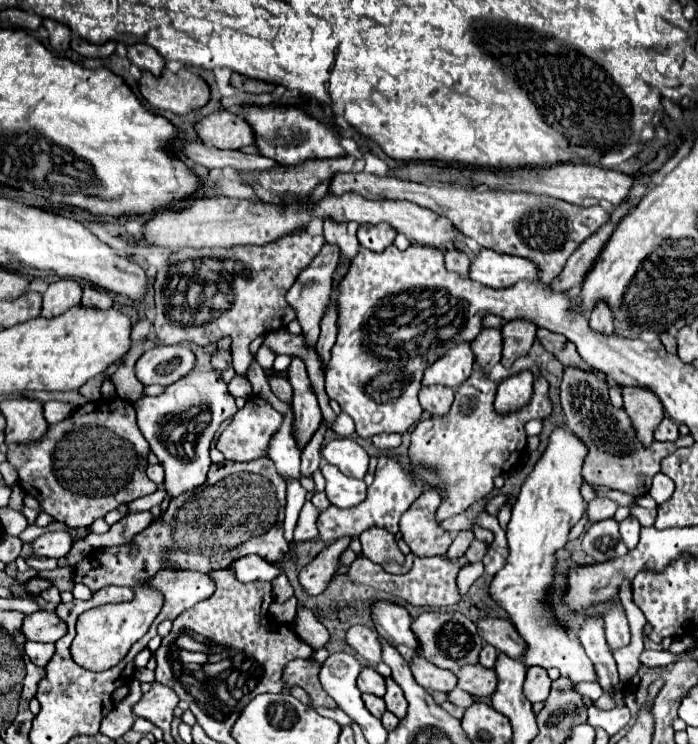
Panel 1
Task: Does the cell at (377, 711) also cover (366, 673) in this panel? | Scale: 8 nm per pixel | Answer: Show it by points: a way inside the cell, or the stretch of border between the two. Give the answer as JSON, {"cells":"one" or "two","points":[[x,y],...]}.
{"cells":"two","points":[[362,694],[372,694],[373,696],[384,698]]}

